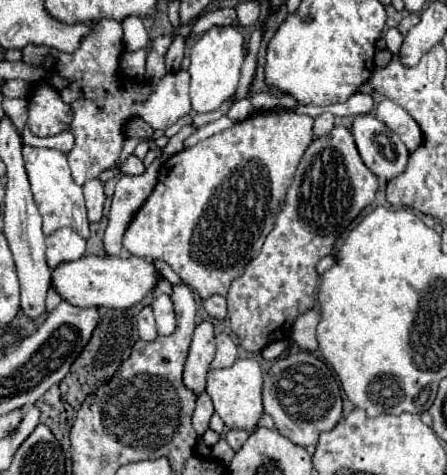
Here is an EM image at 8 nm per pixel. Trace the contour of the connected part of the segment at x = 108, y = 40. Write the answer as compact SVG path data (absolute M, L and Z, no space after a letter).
M102 19L94 23L92 31L82 39L80 47L74 53L62 53L46 45L26 45L22 49L22 61L32 67L40 67L44 57L48 55L54 59L54 69L58 71L58 75L68 79L68 87L82 91L82 99L70 103L72 121L68 125L68 131L74 135L74 147L68 153L68 163L78 185L96 179L104 169L112 167L118 161L118 155L126 141L124 129L132 117L140 117L152 129L164 131L166 127L188 115L192 109L188 97L188 71L166 73L156 83L136 83L120 73L122 25L114 19Z

